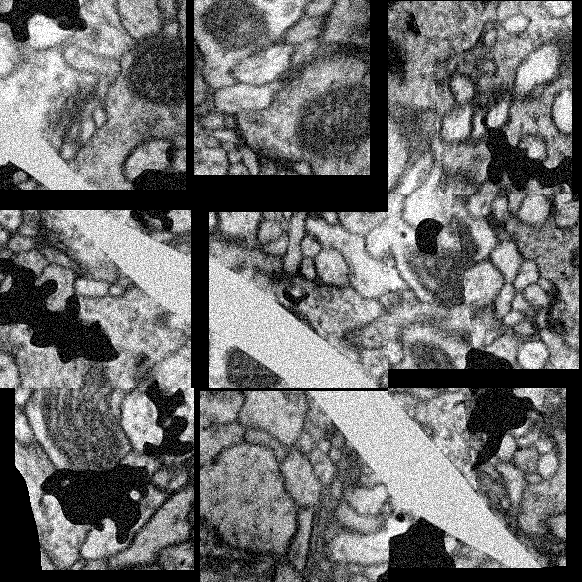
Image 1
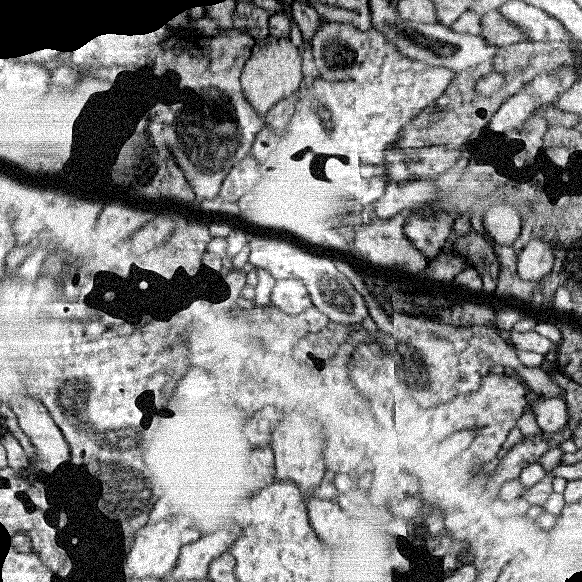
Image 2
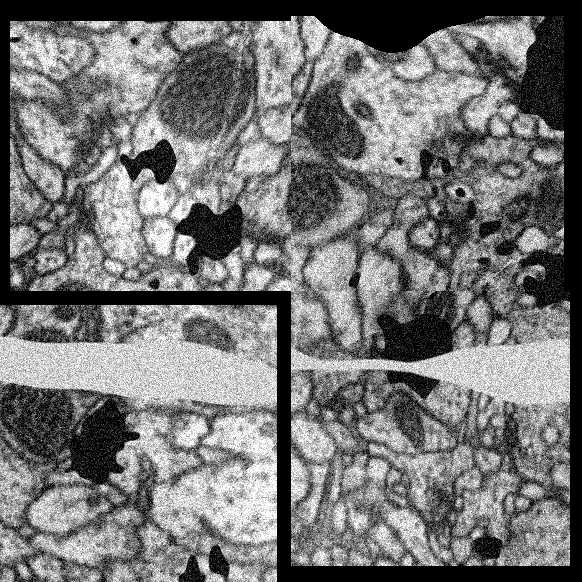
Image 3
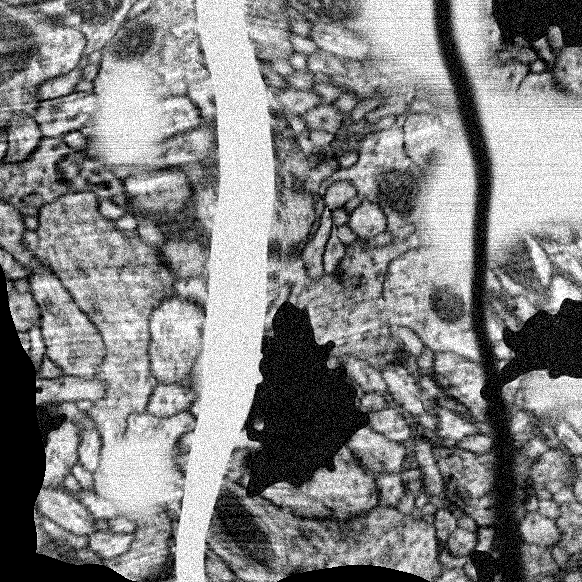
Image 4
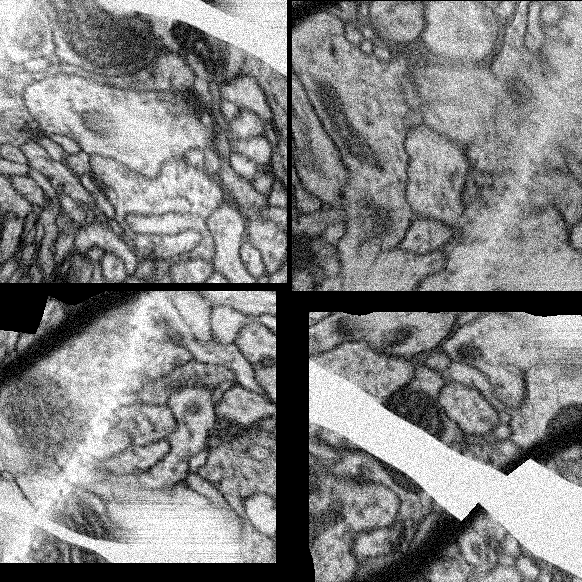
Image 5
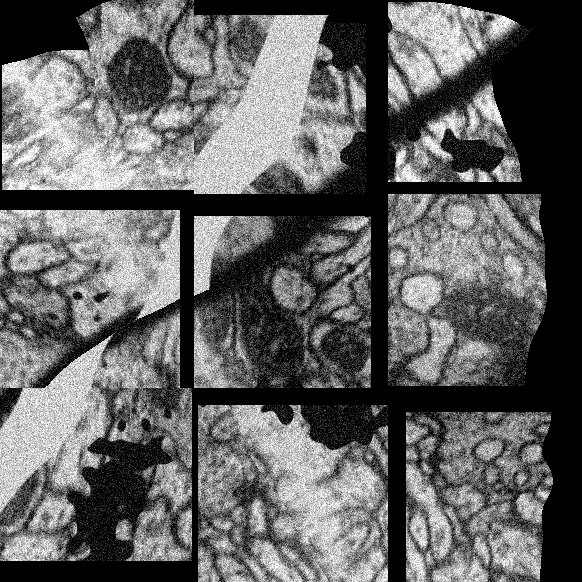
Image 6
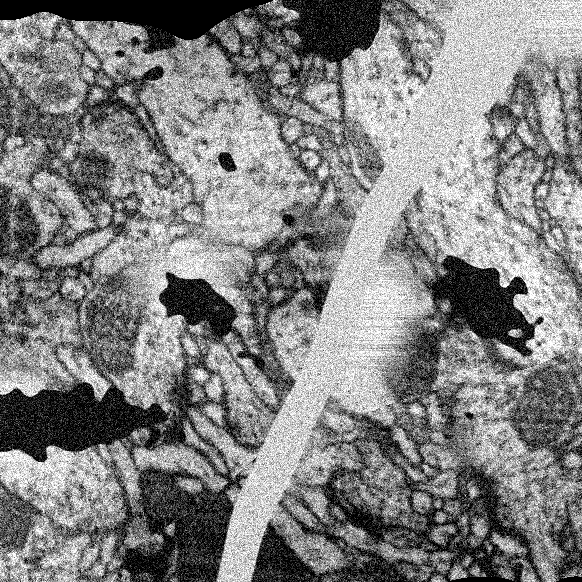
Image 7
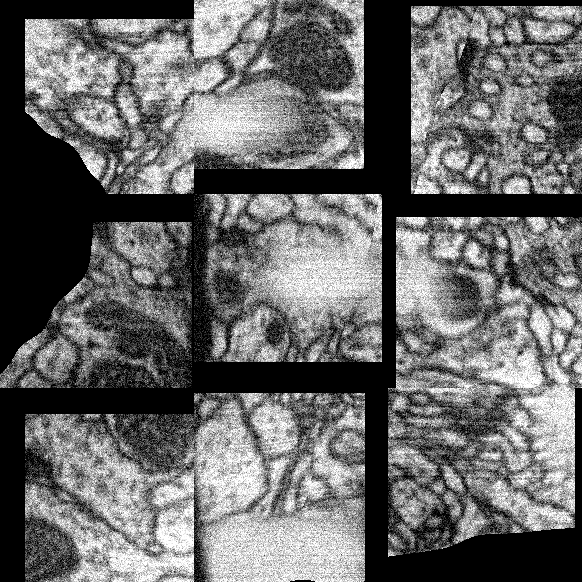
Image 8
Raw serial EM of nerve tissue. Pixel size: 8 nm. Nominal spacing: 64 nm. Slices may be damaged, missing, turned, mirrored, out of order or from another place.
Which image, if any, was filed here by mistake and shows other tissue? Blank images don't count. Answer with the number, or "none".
7

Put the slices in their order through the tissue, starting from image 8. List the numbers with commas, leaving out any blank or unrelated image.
8, 3, 1, 2, 6, 5, 4

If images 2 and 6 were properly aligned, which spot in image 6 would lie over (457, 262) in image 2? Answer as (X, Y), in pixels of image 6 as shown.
(338, 301)

